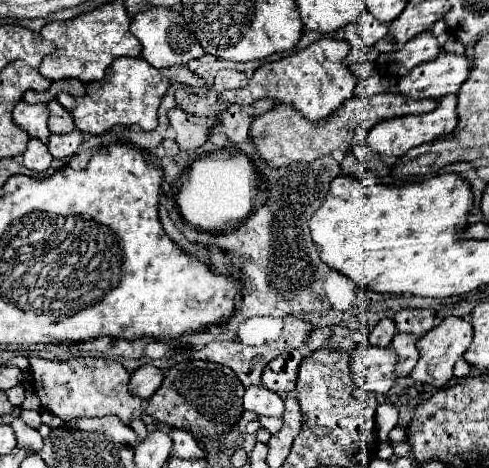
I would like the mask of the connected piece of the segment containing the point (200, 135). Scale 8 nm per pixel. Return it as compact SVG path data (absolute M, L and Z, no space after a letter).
M178 106L168 112L170 126L176 132L176 144L182 150L192 150L202 146L208 140L210 128L216 124L216 118L206 118L206 116L192 116L182 112Z

